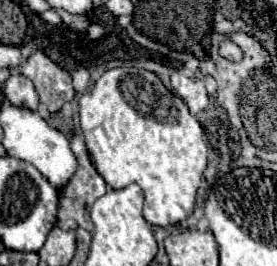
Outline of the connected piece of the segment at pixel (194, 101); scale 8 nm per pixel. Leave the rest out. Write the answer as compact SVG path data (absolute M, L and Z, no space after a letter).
M174 71L172 73L172 87L186 101L192 115L198 115L200 111L204 111L210 105L210 97L206 93L204 81L198 77L190 79L190 77L184 77L182 73Z

